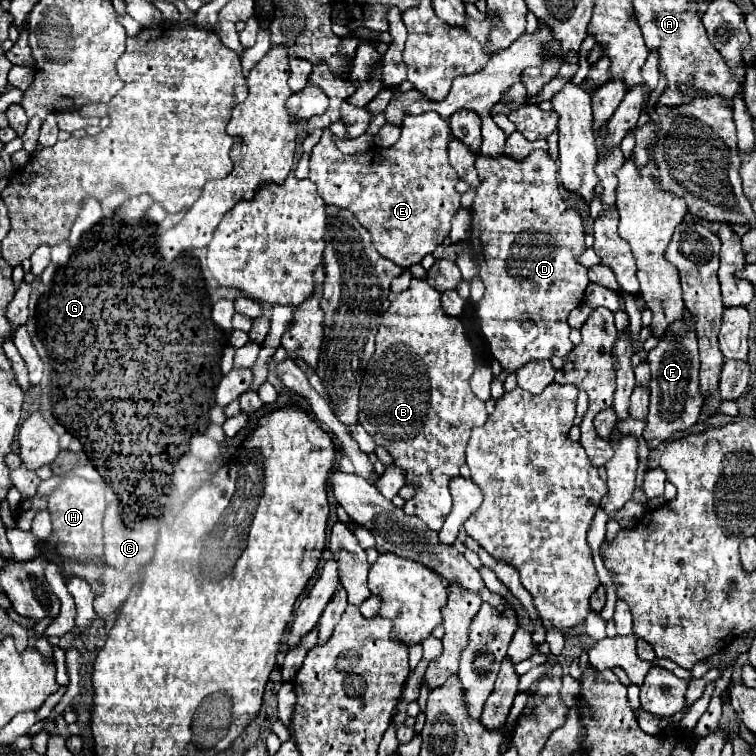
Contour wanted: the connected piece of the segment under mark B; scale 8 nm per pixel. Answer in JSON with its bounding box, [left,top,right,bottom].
[359,278,487,532]

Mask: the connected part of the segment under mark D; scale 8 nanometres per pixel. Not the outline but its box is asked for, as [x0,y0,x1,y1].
[469,150,589,374]

